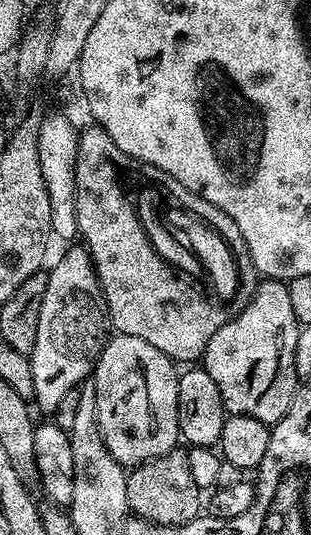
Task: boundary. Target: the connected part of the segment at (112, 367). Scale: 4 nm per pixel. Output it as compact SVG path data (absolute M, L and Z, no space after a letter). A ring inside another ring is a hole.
M114 333L106 341L93 367L91 377L95 384L95 404L101 425L101 435L115 460L126 468L141 466L153 458L171 452L181 438L179 428L179 377L178 367L155 344L139 340L139 336Z

